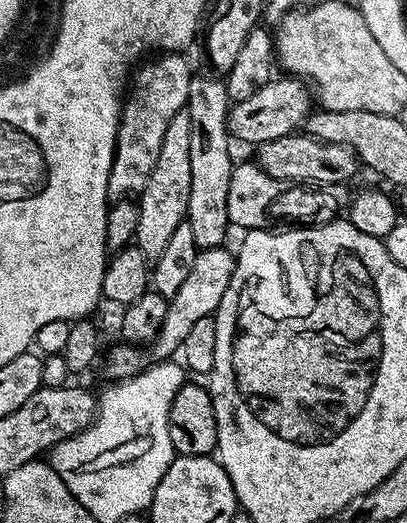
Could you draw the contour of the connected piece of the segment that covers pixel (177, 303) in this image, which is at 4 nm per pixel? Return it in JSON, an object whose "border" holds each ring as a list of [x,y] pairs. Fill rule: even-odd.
{"border":[[[228,247],[202,248],[195,258],[195,266],[191,266],[191,274],[187,274],[187,282],[179,286],[179,290],[169,300],[167,318],[163,318],[161,331],[157,333],[152,341],[154,357],[169,358],[169,356],[180,349],[183,338],[199,318],[207,318],[216,313],[217,308],[223,302],[223,294],[227,294],[227,286],[231,282],[231,274],[237,265],[234,253],[228,252]]]}

